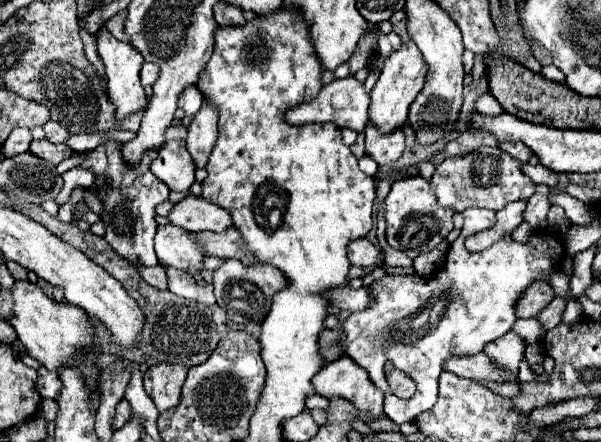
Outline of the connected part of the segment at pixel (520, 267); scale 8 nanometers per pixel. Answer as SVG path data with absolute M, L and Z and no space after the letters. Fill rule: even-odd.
M467 208L463 218L463 230L449 246L449 266L445 260L433 278L385 274L369 286L371 304L341 322L345 336L343 354L357 360L357 364L369 372L371 382L385 396L385 414L395 424L413 422L421 412L433 408L438 399L439 376L449 356L473 356L481 352L485 344L507 334L517 320L515 302L521 292L525 292L533 280L547 282L551 268L559 266L563 258L563 244L553 230L537 230L527 244L505 236L505 240L483 252L469 252L463 244L465 238L491 228L495 224L495 212ZM387 360L415 382L417 390L409 400L401 400L389 392L383 372Z

